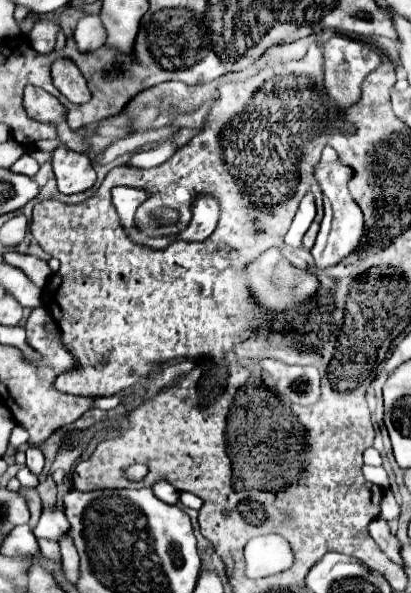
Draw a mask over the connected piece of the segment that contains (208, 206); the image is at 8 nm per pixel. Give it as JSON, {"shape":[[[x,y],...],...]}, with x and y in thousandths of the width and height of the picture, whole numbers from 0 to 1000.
{"shape":[[[489,327],[465,344],[460,381],[431,395],[411,395],[411,401],[416,405],[450,405],[450,408],[499,405],[523,388],[528,371],[533,371],[533,341],[518,331]]]}

